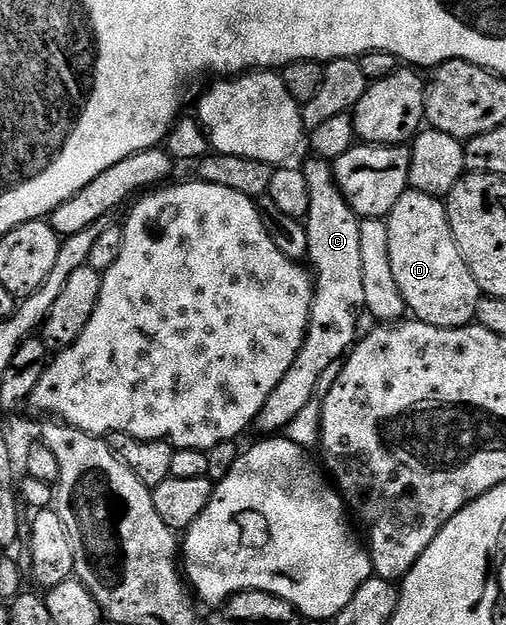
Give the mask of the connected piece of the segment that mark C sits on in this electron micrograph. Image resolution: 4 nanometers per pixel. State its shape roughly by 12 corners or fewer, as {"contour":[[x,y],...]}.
{"contour":[[330,159],[309,181],[307,336],[254,430],[282,432],[360,338],[361,220]]}

